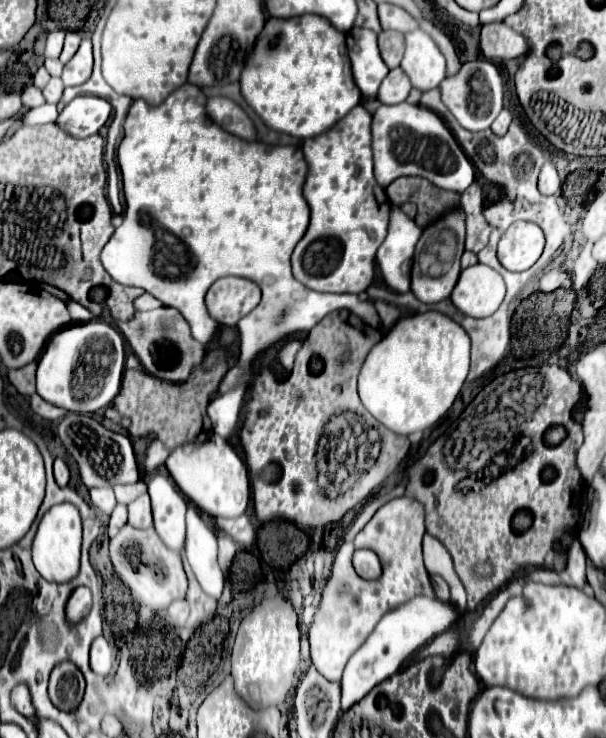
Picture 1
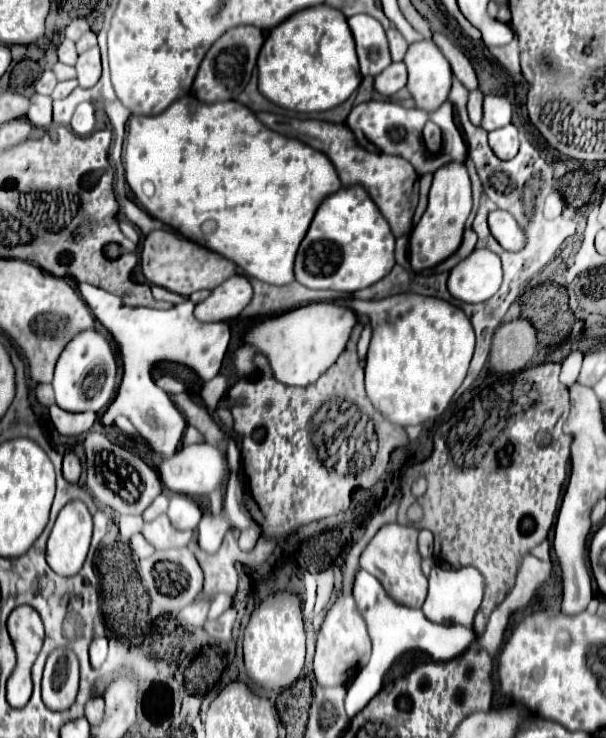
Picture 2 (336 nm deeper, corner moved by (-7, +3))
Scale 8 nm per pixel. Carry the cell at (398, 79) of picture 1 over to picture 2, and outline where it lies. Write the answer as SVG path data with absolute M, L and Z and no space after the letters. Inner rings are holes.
M391 63L385 67L373 81L375 91L379 91L383 97L395 95L399 89L403 89L407 83L407 69L403 63Z

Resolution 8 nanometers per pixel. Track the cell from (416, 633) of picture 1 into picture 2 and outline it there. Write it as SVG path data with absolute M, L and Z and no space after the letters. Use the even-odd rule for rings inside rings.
M359 571L355 577L355 587L353 587L353 597L357 603L357 609L361 613L361 617L367 623L367 631L373 643L373 653L369 663L365 665L365 669L361 669L355 679L351 681L351 687L347 691L345 697L345 709L349 719L353 719L383 687L383 677L389 671L389 667L393 665L393 661L411 649L419 649L429 653L435 661L449 661L457 655L461 655L471 641L475 639L475 633L467 627L461 625L437 625L425 619L421 609L407 609L403 605L397 605L381 587L381 583L367 571Z

